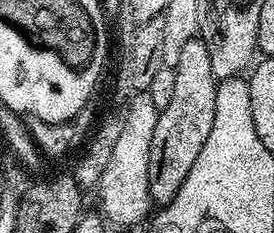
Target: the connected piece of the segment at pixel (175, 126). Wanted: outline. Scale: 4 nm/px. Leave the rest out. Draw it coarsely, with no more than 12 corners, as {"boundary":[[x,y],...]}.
{"boundary":[[186,42],[146,140],[149,196],[173,200],[214,127],[208,43]]}

